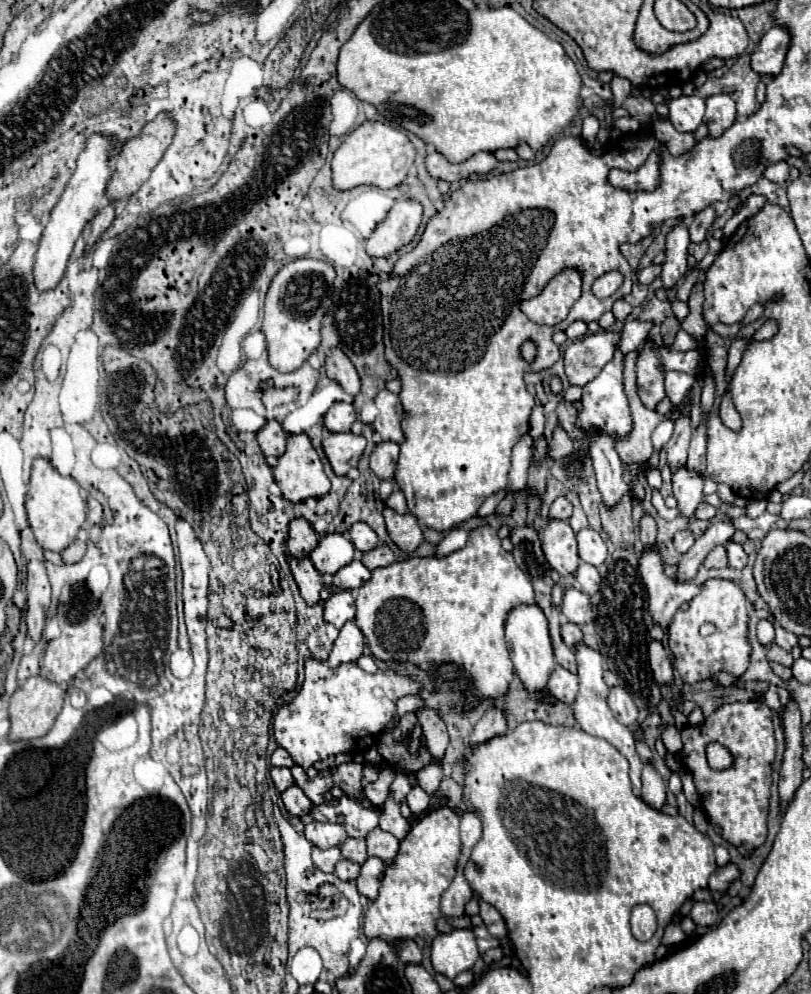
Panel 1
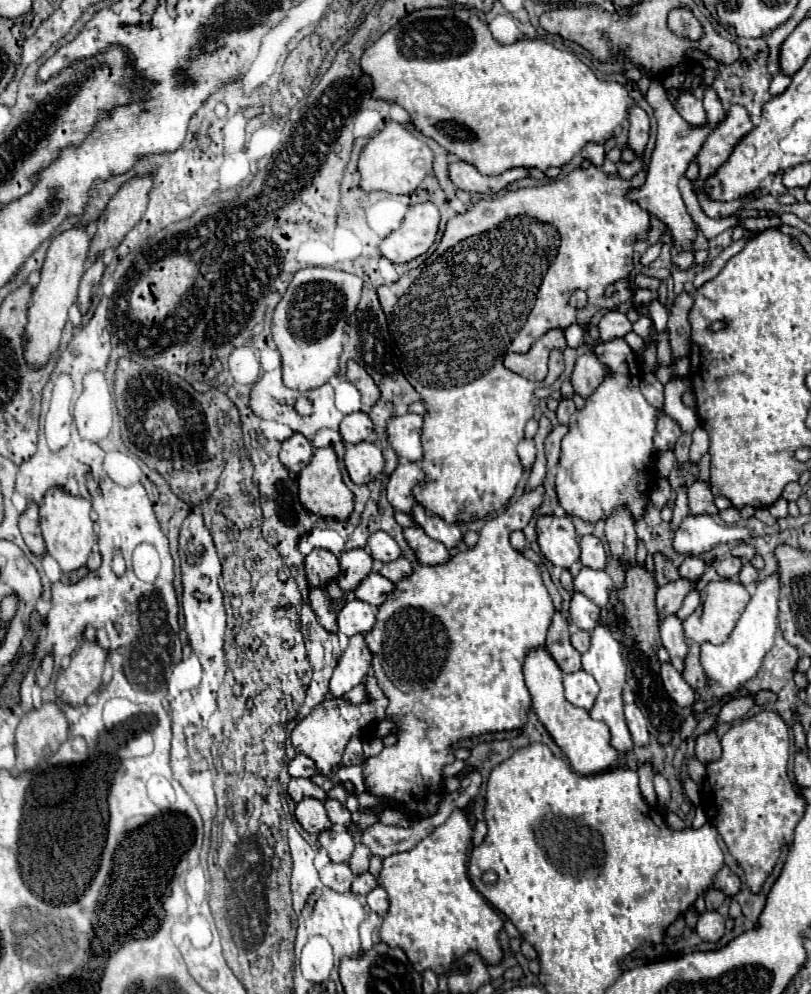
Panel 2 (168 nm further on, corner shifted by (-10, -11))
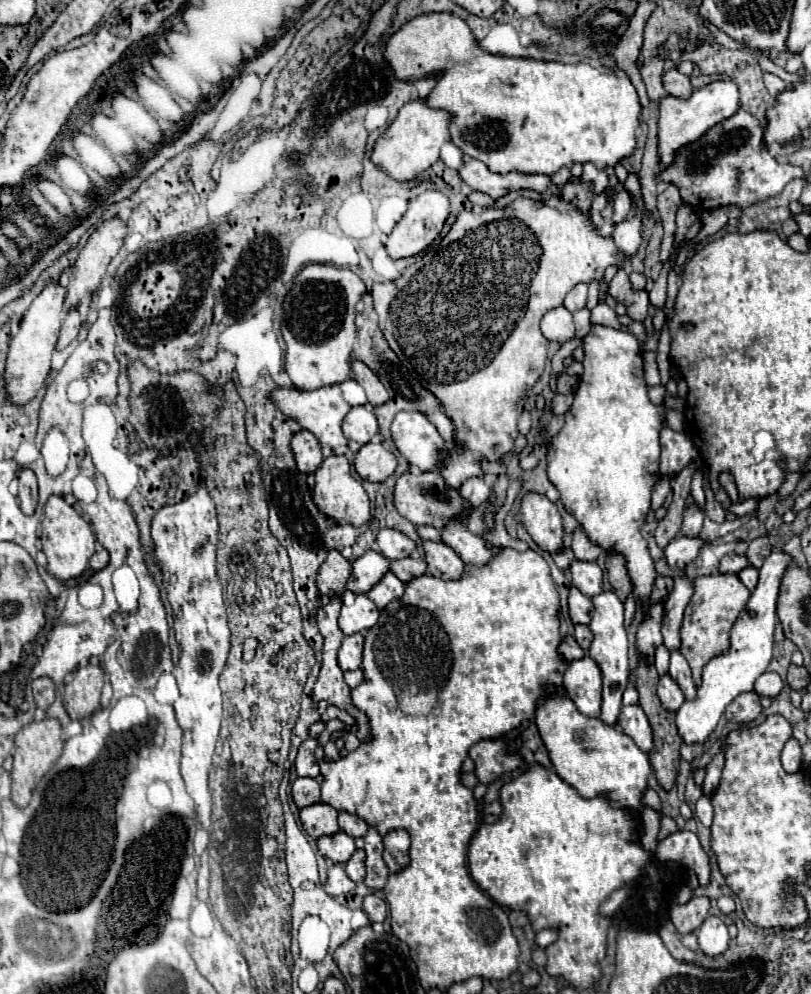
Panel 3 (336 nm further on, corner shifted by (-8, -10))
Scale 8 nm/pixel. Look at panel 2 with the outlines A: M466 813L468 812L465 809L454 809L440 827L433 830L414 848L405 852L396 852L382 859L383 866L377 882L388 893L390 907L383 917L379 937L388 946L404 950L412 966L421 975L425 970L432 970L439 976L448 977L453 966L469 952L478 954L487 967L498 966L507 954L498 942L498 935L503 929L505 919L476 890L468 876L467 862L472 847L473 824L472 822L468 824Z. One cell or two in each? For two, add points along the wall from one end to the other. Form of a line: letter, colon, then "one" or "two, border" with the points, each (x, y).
A: one

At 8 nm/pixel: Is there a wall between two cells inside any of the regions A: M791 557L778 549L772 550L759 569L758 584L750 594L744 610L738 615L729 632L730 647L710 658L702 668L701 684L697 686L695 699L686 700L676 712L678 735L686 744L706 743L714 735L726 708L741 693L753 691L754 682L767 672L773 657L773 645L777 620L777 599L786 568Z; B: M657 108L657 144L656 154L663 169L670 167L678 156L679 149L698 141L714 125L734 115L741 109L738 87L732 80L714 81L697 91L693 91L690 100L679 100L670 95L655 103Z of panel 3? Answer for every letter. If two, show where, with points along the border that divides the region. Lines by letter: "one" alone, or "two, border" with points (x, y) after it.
A: one
B: one

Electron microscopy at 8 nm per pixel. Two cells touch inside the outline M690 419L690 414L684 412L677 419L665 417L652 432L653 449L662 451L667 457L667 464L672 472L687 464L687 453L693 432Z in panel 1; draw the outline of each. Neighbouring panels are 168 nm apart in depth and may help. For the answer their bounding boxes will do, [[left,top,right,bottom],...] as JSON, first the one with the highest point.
[[662,413,693,471],[651,416,676,451]]

